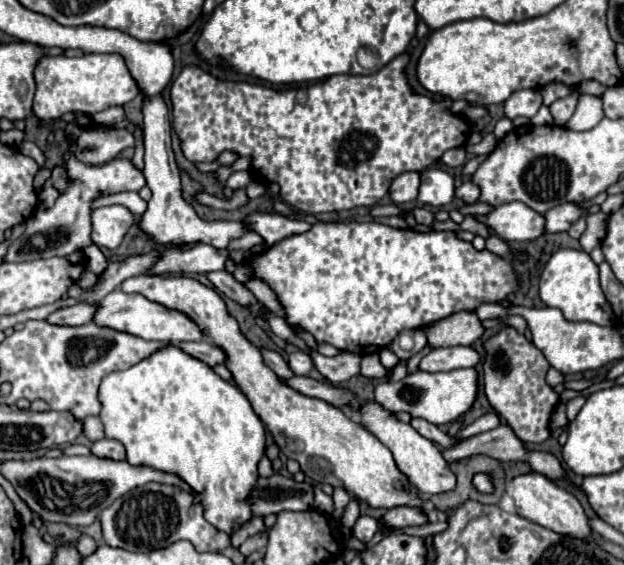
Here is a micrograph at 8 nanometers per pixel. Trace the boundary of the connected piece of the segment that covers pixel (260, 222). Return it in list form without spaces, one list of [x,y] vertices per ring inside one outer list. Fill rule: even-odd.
[[[251,214],[245,220],[249,222],[251,230],[259,232],[265,238],[268,246],[281,242],[287,236],[307,232],[311,228],[309,222],[289,220],[289,218],[279,216],[279,214]]]

